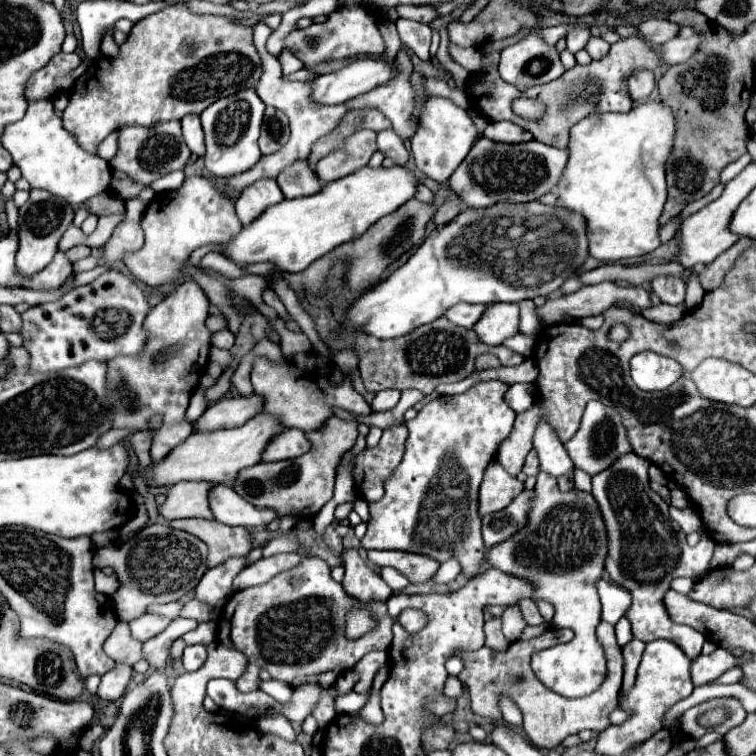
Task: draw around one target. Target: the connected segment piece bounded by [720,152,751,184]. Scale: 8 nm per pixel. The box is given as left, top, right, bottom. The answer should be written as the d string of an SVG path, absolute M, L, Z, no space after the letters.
M746 152L737 161L730 163L723 169L720 174L720 180L724 181L724 184L732 180L738 175L745 167L751 162L750 155Z

